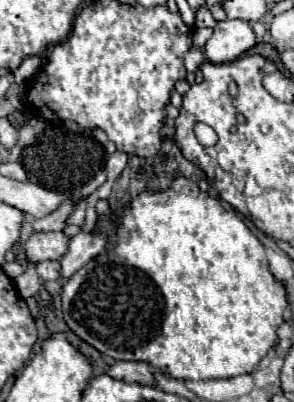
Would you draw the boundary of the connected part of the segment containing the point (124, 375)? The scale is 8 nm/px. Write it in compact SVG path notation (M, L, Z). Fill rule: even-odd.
M115 362L113 366L109 366L107 374L111 378L119 378L125 382L139 382L139 384L155 386L151 366L145 362Z

